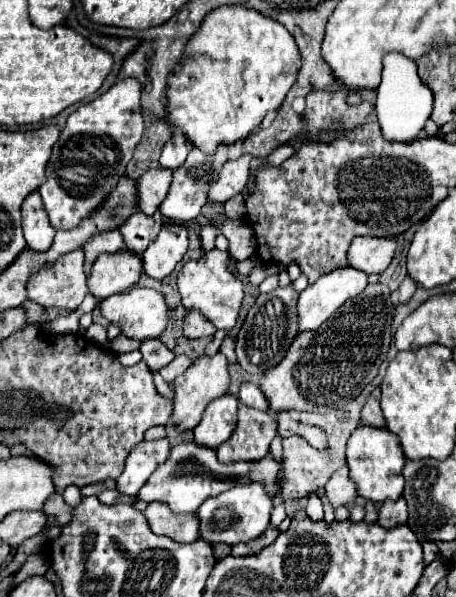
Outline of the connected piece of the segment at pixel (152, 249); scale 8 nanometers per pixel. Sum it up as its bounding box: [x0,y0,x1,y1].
[142,224,190,280]

